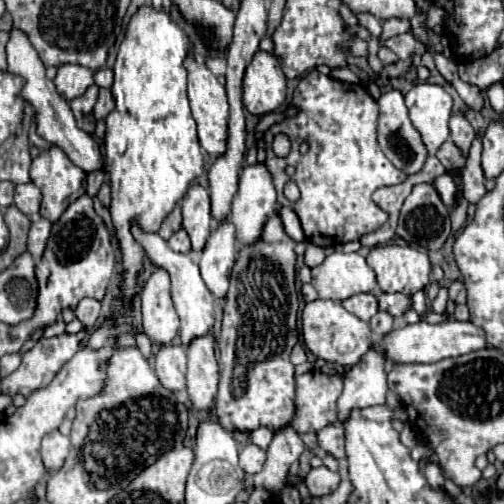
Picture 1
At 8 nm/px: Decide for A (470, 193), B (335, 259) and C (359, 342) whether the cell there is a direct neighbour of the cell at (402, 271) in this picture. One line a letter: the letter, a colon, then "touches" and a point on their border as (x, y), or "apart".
A: apart
B: touches (372, 270)
C: apart

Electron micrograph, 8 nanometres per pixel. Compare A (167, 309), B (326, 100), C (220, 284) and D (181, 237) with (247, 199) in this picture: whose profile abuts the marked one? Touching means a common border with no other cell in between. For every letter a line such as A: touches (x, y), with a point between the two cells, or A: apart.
A: apart
B: touches (272, 182)
C: touches (234, 230)
D: apart

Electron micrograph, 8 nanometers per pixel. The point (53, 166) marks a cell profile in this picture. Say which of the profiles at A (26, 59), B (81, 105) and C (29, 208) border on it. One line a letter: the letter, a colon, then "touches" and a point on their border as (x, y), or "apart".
A: touches (70, 158)
B: apart
C: touches (41, 195)

